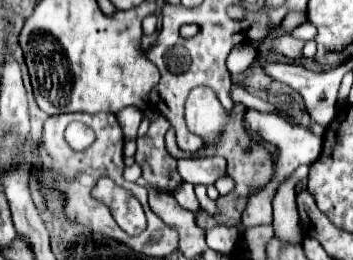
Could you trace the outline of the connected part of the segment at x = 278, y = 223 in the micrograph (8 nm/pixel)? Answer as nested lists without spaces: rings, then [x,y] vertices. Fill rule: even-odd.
[[[301,165],[295,169],[295,173],[283,181],[273,197],[273,227],[275,235],[285,241],[301,241],[303,231],[301,231],[301,221],[299,221],[299,211],[295,203],[295,187],[303,179],[307,179],[309,166]]]

